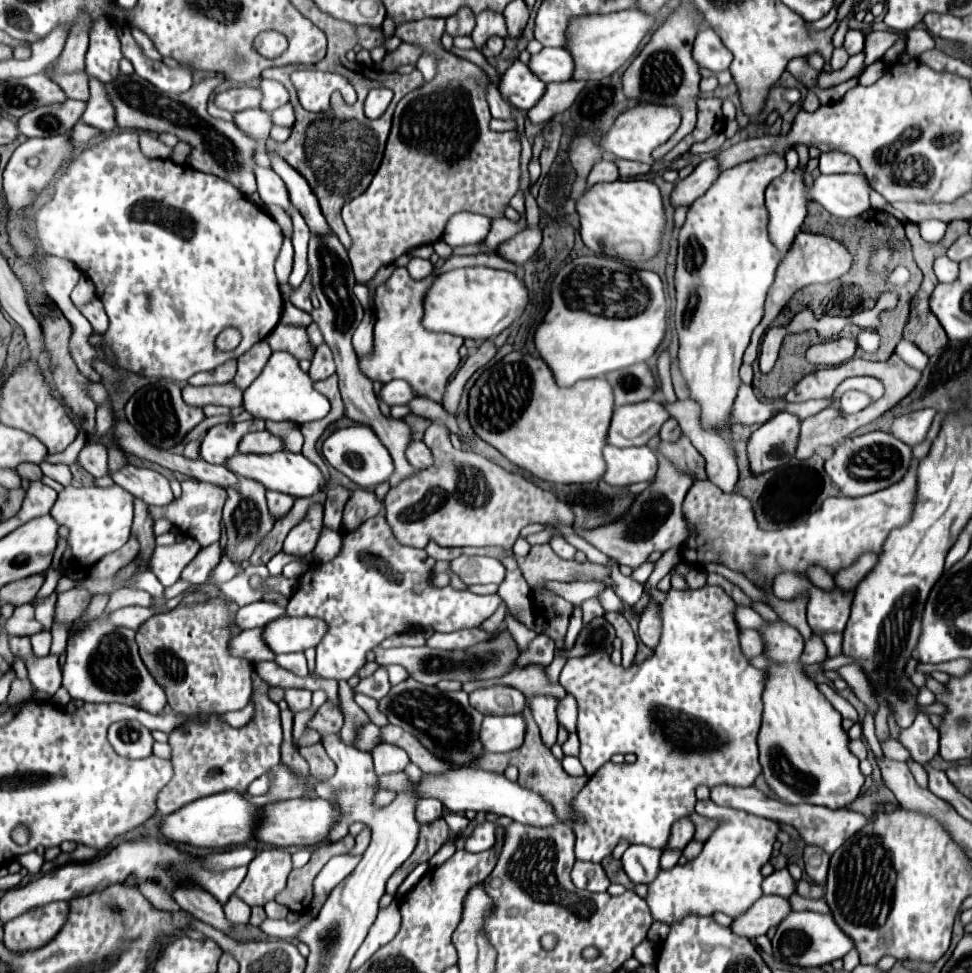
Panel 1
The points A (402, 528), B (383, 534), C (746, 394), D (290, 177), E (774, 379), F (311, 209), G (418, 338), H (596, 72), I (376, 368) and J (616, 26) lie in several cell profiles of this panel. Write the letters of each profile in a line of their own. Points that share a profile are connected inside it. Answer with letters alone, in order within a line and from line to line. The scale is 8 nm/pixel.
A
B
C
D F
E
G I
H J

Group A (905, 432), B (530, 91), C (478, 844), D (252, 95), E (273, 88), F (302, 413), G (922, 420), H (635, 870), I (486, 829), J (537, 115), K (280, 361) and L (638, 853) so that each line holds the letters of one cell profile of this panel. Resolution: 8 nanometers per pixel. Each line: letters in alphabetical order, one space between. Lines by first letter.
A G
B
C I
D
E
F K
H L
J

